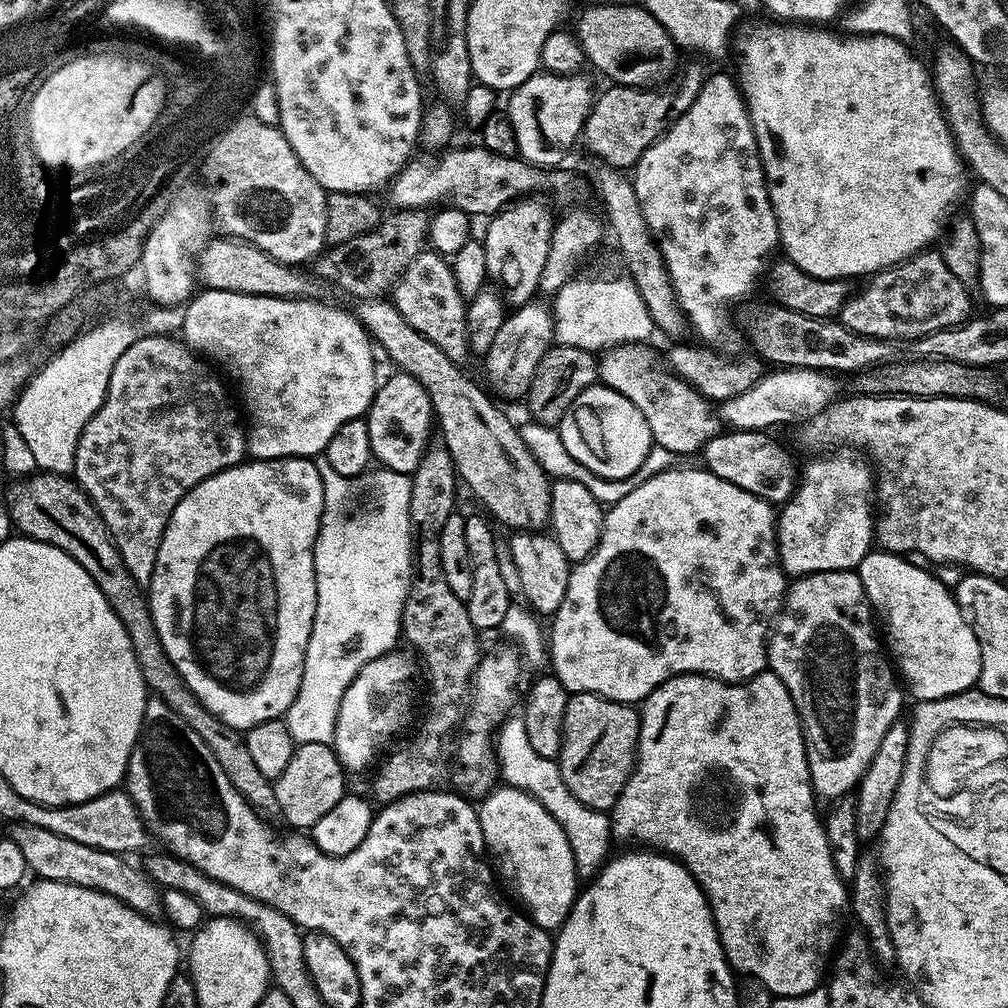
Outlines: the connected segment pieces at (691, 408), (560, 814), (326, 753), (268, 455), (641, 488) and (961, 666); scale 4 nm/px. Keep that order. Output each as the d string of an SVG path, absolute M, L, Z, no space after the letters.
M626 344L623 348L613 348L605 351L599 361L602 384L614 389L619 395L624 395L645 415L657 445L665 447L666 450L673 451L676 454L697 455L703 453L707 444L715 436L721 435L722 432L722 424L717 413L716 416L712 413L713 405L705 397L701 396L696 389L691 388L685 380L681 380L679 376L668 370L663 372L659 368L660 360L656 357L655 350L648 347L652 346Z
M508 718L503 721L498 732L498 739L494 744L494 751L503 783L509 788L517 788L519 792L525 792L528 796L534 797L539 804L546 806L546 810L556 819L558 826L562 826L574 850L576 871L581 877L599 876L610 859L608 851L611 850L612 844L614 845L611 819L603 812L590 810L590 806L582 806L582 802L578 802L578 798L570 794L570 786L566 786L562 778L559 763L542 758L542 754L536 753L534 746L530 746L530 738L526 738L526 726L523 719Z
M332 744L299 745L294 758L290 758L290 766L286 766L286 774L274 784L279 815L284 815L285 822L292 827L289 829L311 830L344 800L349 791L347 778L346 769L336 757Z
M204 290L187 307L183 343L213 365L221 364L240 383L248 456L253 461L319 457L327 451L340 428L351 420L367 417L372 399L378 391L378 362L370 360L378 360L378 356L374 346L366 346L370 337L365 328L358 330L358 326L336 326L336 334L330 334L330 346L264 346L264 332L254 332L254 296Z
M707 470L666 471L650 477L645 484L635 485L629 496L624 496L611 509L607 509L604 527L595 550L588 559L575 565L566 590L566 602L556 611L550 632L551 671L566 686L569 694L585 692L613 700L619 704L643 705L654 690L676 676L708 676L723 684L747 684L756 676L769 671L768 642L770 633L784 608L784 598L790 587L789 577L780 564L780 548L776 545L778 512L762 498L718 478Z
M883 550L869 552L858 569L873 609L884 608L884 624L888 627L886 644L891 659L907 691L911 695L913 692L920 702L962 695L979 685L982 674L978 638L966 622L953 589L929 572L927 567L919 568L903 555Z

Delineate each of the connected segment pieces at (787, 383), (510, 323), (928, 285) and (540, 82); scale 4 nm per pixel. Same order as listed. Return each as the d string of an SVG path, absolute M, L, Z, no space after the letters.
M812 368L771 371L754 387L746 390L746 394L735 396L733 400L723 401L723 423L730 424L728 426L738 432L768 432L779 424L794 424L798 420L809 421L818 413L824 412L841 395L836 380L835 375L815 372Z
M531 302L507 317L494 345L484 358L491 384L489 387L496 388L502 395L512 400L527 397L542 358L552 350L556 342L555 315L549 307L547 309L538 303Z
M925 250L905 264L877 272L861 292L844 301L838 317L854 334L875 340L922 340L932 334L945 332L967 324L972 312L970 289L946 267L939 251Z
M538 74L530 78L518 91L511 93L506 118L514 126L516 135L516 151L519 159L525 160L535 168L556 170L572 152L572 147L581 143L584 126L592 112L592 106L598 99L597 93L592 93L592 84L584 74Z

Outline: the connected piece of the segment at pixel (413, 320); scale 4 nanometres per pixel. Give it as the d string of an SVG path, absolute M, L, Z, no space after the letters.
M425 250L419 258L404 271L404 276L396 283L394 289L396 309L406 318L418 332L442 354L446 354L454 363L463 365L464 359L470 356L468 333L468 307L466 299L459 292L458 282L455 281L453 265L435 250Z

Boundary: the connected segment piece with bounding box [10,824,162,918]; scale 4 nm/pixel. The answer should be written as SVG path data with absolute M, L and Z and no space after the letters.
M18 824L11 829L10 839L18 842L22 855L26 857L29 873L40 880L62 882L94 890L122 902L140 916L159 917L162 912L162 892L141 867L136 868L125 857L115 856L90 846L81 846L79 842L70 842L70 838L58 838L50 830L38 830L38 826Z

